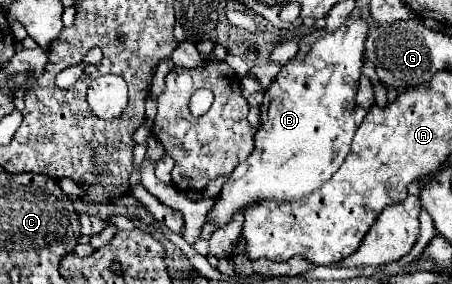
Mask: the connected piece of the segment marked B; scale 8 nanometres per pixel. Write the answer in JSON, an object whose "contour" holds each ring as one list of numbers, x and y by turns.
{"contour":[[362,18,346,20,336,32,318,38,306,56,290,60,264,92,260,128,254,152,228,176,222,194,208,214,216,226,226,224,236,210,246,210,262,198,296,200,318,190,350,154,356,132,352,118,362,70,368,24]]}

